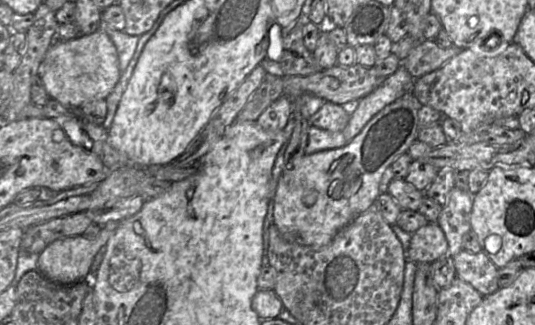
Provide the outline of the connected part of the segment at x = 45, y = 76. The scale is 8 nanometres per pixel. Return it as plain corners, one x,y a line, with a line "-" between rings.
98,29
88,35
81,35
72,40
56,40
47,50
39,66
39,78
50,99
56,100
67,107
81,108
84,104
106,99
112,92
121,76
118,53
109,36

